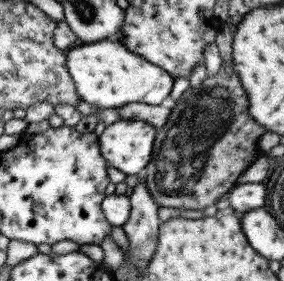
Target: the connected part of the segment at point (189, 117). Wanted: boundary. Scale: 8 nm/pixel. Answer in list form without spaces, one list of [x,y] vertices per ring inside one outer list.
[[[222,62],[217,73],[206,75],[195,87],[188,86],[169,106],[169,118],[161,128],[156,129],[151,159],[141,176],[150,197],[158,206],[211,211],[217,199],[228,193],[238,183],[238,176],[261,155],[257,141],[266,129],[250,119],[247,95],[240,87],[240,81],[232,67],[232,63]]]

